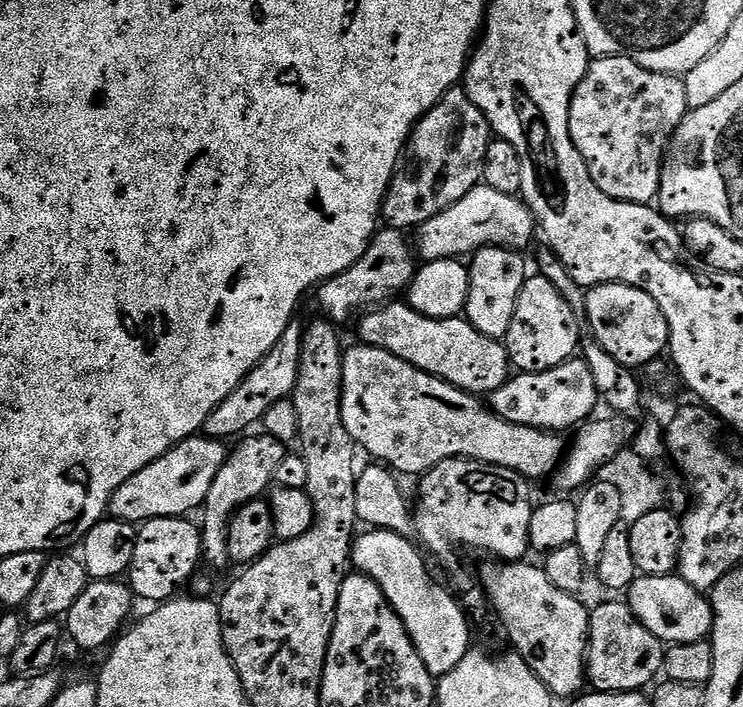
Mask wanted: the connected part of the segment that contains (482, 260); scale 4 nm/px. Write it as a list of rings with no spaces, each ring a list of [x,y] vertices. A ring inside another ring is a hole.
[[[481,248],[470,260],[470,290],[466,318],[482,334],[495,340],[507,337],[510,322],[514,318],[518,294],[526,279],[524,260],[520,256],[523,255],[511,248]]]

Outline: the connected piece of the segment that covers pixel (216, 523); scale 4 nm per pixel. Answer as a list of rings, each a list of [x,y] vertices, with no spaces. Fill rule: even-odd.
[[[256,434],[245,435],[237,443],[241,444],[229,451],[222,470],[218,470],[218,478],[214,478],[210,494],[206,494],[202,505],[204,524],[202,523],[200,534],[200,550],[203,563],[209,564],[212,568],[229,567],[228,524],[232,521],[232,515],[242,505],[261,499],[265,495],[264,491],[268,487],[270,489],[273,487],[278,474],[278,465],[286,455],[286,445],[278,442],[274,437],[263,434],[252,435]]]

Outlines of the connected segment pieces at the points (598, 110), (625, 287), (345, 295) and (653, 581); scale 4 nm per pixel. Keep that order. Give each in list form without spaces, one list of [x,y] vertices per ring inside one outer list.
[[[597,56],[591,61],[570,102],[570,138],[588,164],[590,178],[615,200],[631,204],[651,205],[660,195],[660,179],[664,157],[672,135],[684,121],[690,109],[686,102],[686,86],[679,75],[671,72],[651,72],[625,56]]]
[[[600,284],[587,289],[586,314],[597,343],[611,358],[631,370],[644,370],[653,361],[659,361],[668,347],[668,323],[658,310],[658,302],[642,290],[629,284]]]
[[[381,227],[372,238],[372,245],[342,274],[323,281],[315,289],[314,296],[324,303],[327,319],[337,326],[343,326],[352,315],[355,317],[361,310],[383,305],[399,294],[407,293],[410,282],[416,277],[418,267],[413,245],[399,228]]]
[[[678,574],[670,576],[637,575],[634,583],[628,587],[626,603],[650,634],[663,640],[665,645],[685,644],[708,640],[712,635],[712,601],[705,593],[694,590]]]

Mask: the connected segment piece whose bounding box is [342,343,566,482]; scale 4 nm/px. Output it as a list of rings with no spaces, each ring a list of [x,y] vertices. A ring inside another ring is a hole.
[[[357,343],[355,347],[349,347],[344,354],[342,422],[346,422],[346,430],[352,441],[363,451],[365,448],[372,455],[373,461],[387,466],[393,473],[405,472],[406,475],[416,478],[438,466],[438,462],[459,456],[514,470],[532,482],[537,482],[543,476],[551,477],[559,468],[566,444],[565,441],[564,444],[560,441],[563,439],[557,433],[506,422],[493,414],[483,399],[477,398],[471,392],[464,392],[437,376],[426,374],[410,366],[410,362],[402,362],[402,358],[381,348],[361,343]]]

